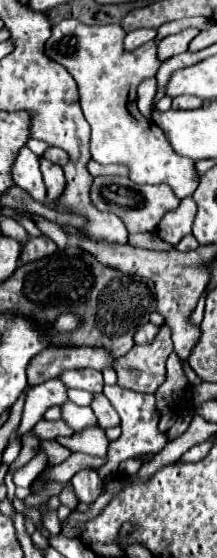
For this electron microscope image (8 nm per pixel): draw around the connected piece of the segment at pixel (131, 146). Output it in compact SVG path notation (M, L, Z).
M67 19L61 21L57 25L53 25L51 29L51 39L47 41L47 55L61 63L77 81L79 85L79 101L81 101L81 109L83 115L87 119L87 123L91 125L91 159L101 163L101 165L125 165L129 169L129 179L135 183L165 183L169 185L179 199L193 195L193 191L199 185L199 175L195 171L195 161L181 157L177 153L173 153L171 145L167 143L167 137L163 135L163 131L147 117L143 117L135 105L137 99L137 87L141 81L155 77L161 61L157 55L157 41L147 41L141 47L127 51L123 47L123 39L125 39L125 29L121 25L83 25L75 19Z

